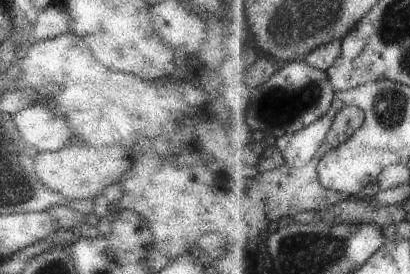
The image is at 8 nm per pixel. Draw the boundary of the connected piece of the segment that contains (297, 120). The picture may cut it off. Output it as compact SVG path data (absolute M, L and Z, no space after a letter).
M306 60L289 62L285 63L272 79L254 90L253 103L250 103L247 113L242 113L242 117L250 124L260 139L276 140L283 135L299 132L315 121L322 119L334 105L336 94L335 85L327 71L310 65Z

